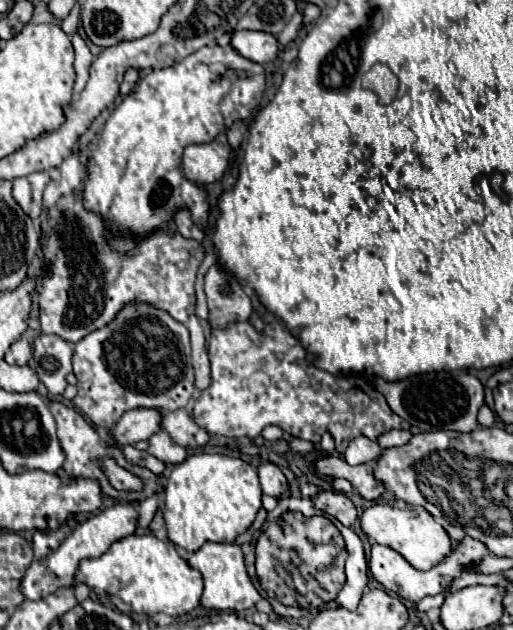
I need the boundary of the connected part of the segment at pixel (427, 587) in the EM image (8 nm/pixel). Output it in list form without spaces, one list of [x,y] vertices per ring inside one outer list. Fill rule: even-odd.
[[[464,536],[464,540],[458,544],[458,548],[454,548],[444,562],[440,562],[438,566],[434,566],[434,568],[428,570],[428,572],[422,572],[422,570],[414,570],[414,566],[410,566],[410,564],[408,564],[398,552],[394,552],[392,548],[380,546],[380,544],[374,542],[374,544],[372,544],[372,550],[370,550],[370,558],[368,558],[368,568],[370,568],[372,576],[374,576],[374,580],[380,582],[386,590],[392,590],[392,592],[396,592],[400,598],[410,600],[410,602],[416,604],[416,602],[420,602],[424,596],[436,596],[436,594],[440,594],[444,588],[450,586],[450,582],[452,582],[456,576],[460,576],[460,572],[464,572],[464,566],[466,566],[466,564],[470,564],[470,562],[480,562],[480,558],[482,558],[486,552],[488,552],[488,548],[486,548],[482,542],[478,542],[478,540],[470,538],[470,536]]]

